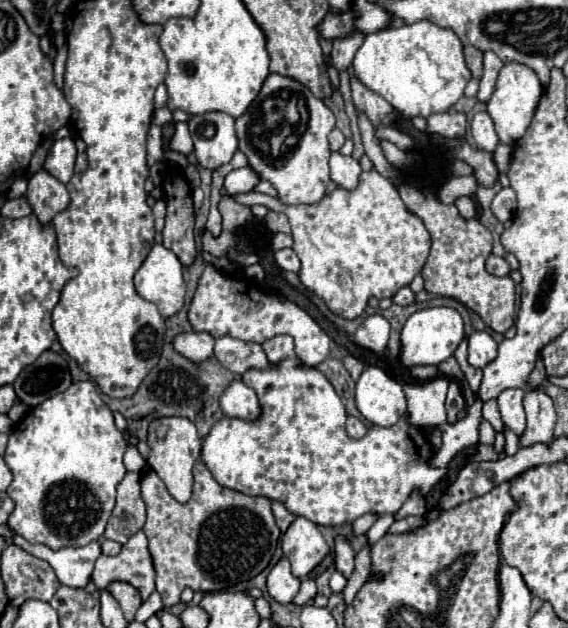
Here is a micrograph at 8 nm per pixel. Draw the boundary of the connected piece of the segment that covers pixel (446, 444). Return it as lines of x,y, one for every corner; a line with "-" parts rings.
476,400
468,410
466,416
454,424
440,424
442,430
442,448
432,456
432,468
446,468
448,462
464,448
474,446
478,442
478,428
482,422
482,402

